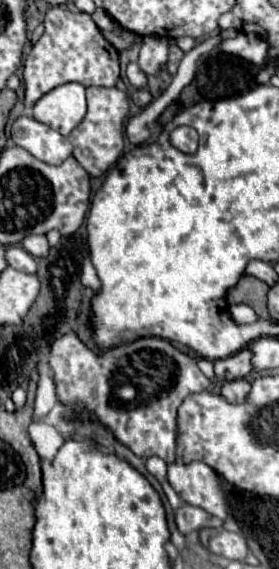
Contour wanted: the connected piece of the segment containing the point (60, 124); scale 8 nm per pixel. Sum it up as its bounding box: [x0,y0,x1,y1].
[34,82,86,136]

